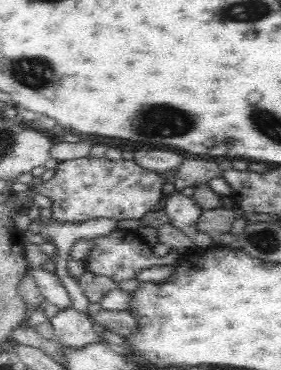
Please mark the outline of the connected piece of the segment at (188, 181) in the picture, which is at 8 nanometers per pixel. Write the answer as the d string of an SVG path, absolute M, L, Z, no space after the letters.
M186 159L176 167L175 182L172 187L175 191L181 192L186 187L196 189L211 179L220 177L223 171L212 161L202 159Z

